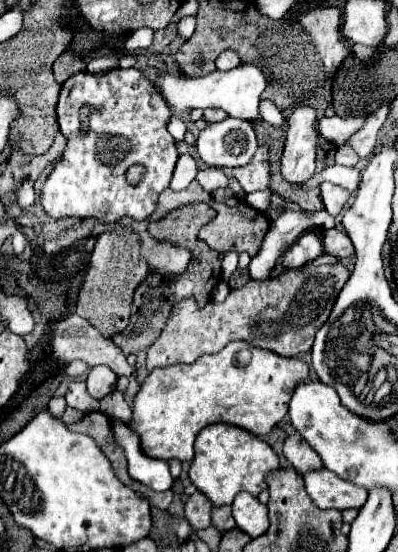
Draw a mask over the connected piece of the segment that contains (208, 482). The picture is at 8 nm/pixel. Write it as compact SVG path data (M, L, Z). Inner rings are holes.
M215 423L205 427L195 441L195 457L189 469L191 483L207 495L207 499L215 505L231 505L235 495L241 491L251 493L257 497L263 489L267 489L267 477L279 471L279 457L277 453L253 433L247 433L241 427Z

